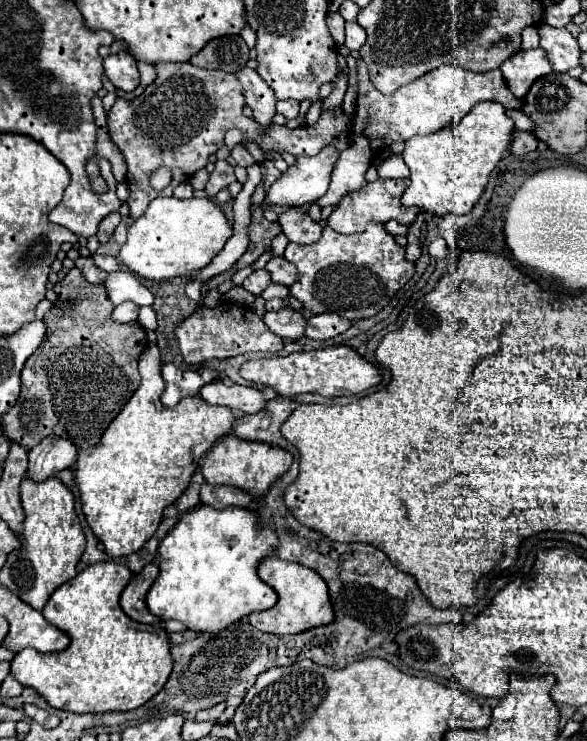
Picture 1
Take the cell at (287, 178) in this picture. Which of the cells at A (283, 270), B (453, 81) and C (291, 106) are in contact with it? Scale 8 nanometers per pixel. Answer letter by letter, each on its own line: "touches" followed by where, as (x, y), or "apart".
A: apart
B: touches (330, 178)
C: apart

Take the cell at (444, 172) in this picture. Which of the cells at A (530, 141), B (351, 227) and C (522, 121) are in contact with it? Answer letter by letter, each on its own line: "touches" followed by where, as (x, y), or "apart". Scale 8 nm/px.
A: touches (510, 140)
B: touches (402, 194)
C: touches (510, 118)

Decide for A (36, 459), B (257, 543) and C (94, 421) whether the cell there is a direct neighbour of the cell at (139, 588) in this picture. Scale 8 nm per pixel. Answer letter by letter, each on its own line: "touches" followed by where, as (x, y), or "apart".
A: apart
B: touches (147, 593)
C: apart

